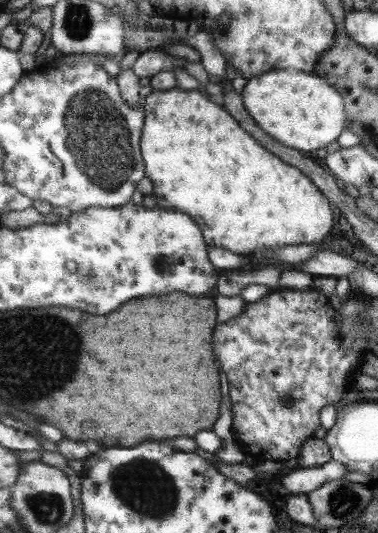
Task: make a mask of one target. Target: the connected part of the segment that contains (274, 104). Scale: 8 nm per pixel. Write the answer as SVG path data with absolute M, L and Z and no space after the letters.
M274 70L248 80L242 98L244 106L258 126L274 140L294 150L314 152L337 141L346 126L343 96L322 77L296 70Z

